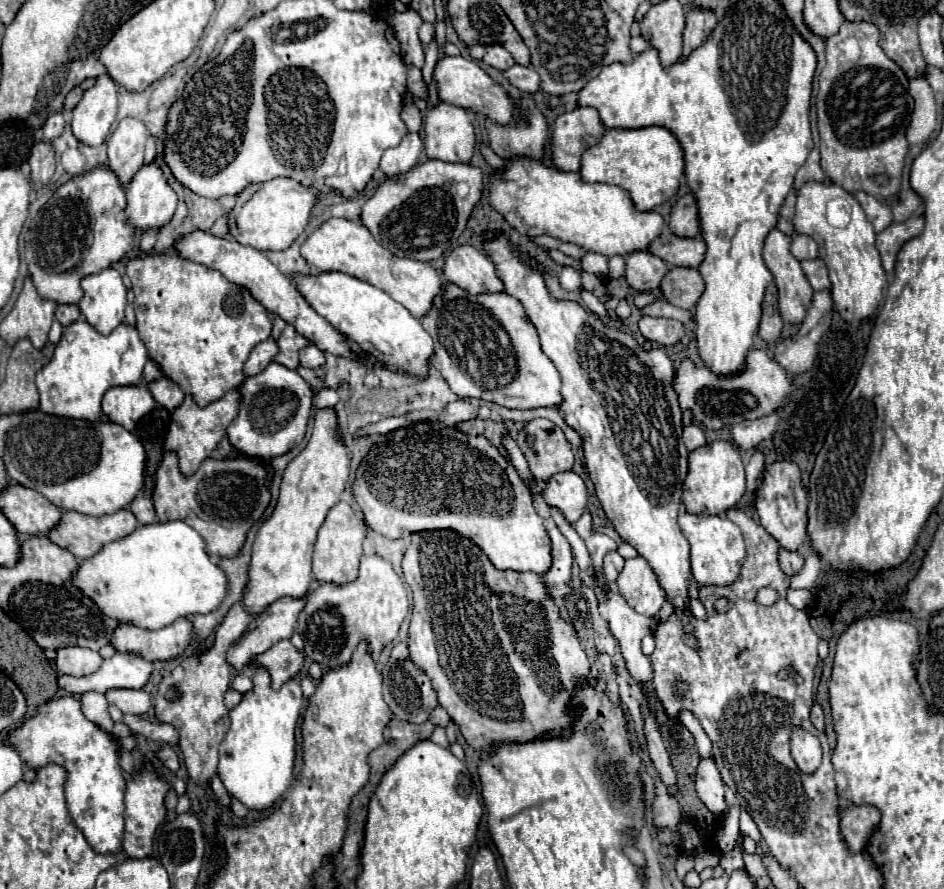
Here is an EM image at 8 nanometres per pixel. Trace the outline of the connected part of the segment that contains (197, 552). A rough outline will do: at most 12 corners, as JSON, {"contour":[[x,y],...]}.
{"contour":[[181,520],[139,526],[71,584],[111,620],[165,628],[227,578]]}

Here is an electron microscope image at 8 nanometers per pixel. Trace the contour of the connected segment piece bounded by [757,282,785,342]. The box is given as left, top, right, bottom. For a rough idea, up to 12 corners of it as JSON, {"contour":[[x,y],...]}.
{"contour":[[771,282],[765,290],[763,316],[757,334],[775,342],[783,320],[777,310],[777,288]]}

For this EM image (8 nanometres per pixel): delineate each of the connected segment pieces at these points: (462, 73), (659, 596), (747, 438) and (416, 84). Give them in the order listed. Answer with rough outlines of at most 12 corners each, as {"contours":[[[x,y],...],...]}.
{"contours":[[[473,60],[433,70],[441,102],[511,122],[511,100]],[[641,556],[625,560],[617,588],[655,618],[665,592]],[[779,412],[733,424],[739,448],[753,448],[771,438]],[[407,64],[407,88],[415,98],[425,98],[421,70]]]}

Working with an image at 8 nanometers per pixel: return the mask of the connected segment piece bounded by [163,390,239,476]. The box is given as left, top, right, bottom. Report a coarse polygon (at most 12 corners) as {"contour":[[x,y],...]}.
{"contour":[[239,392],[173,412],[165,452],[193,476],[237,416]]}

